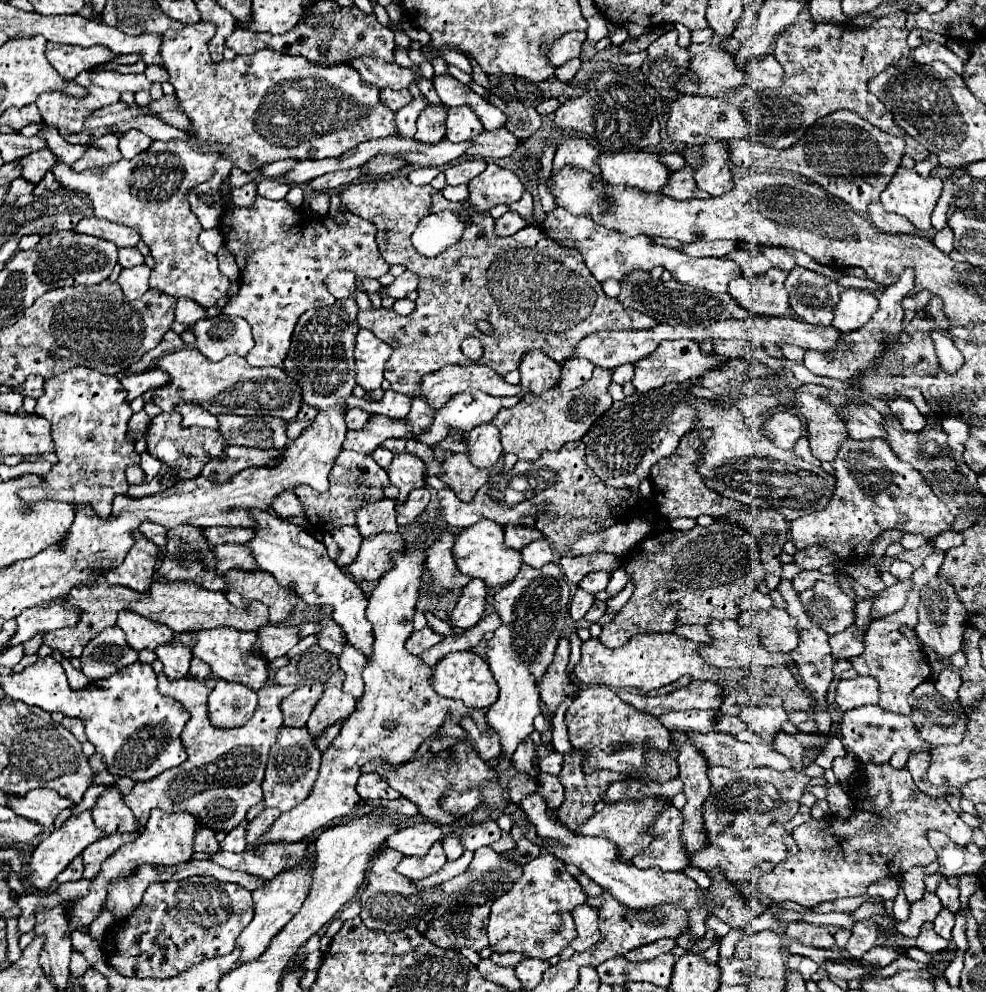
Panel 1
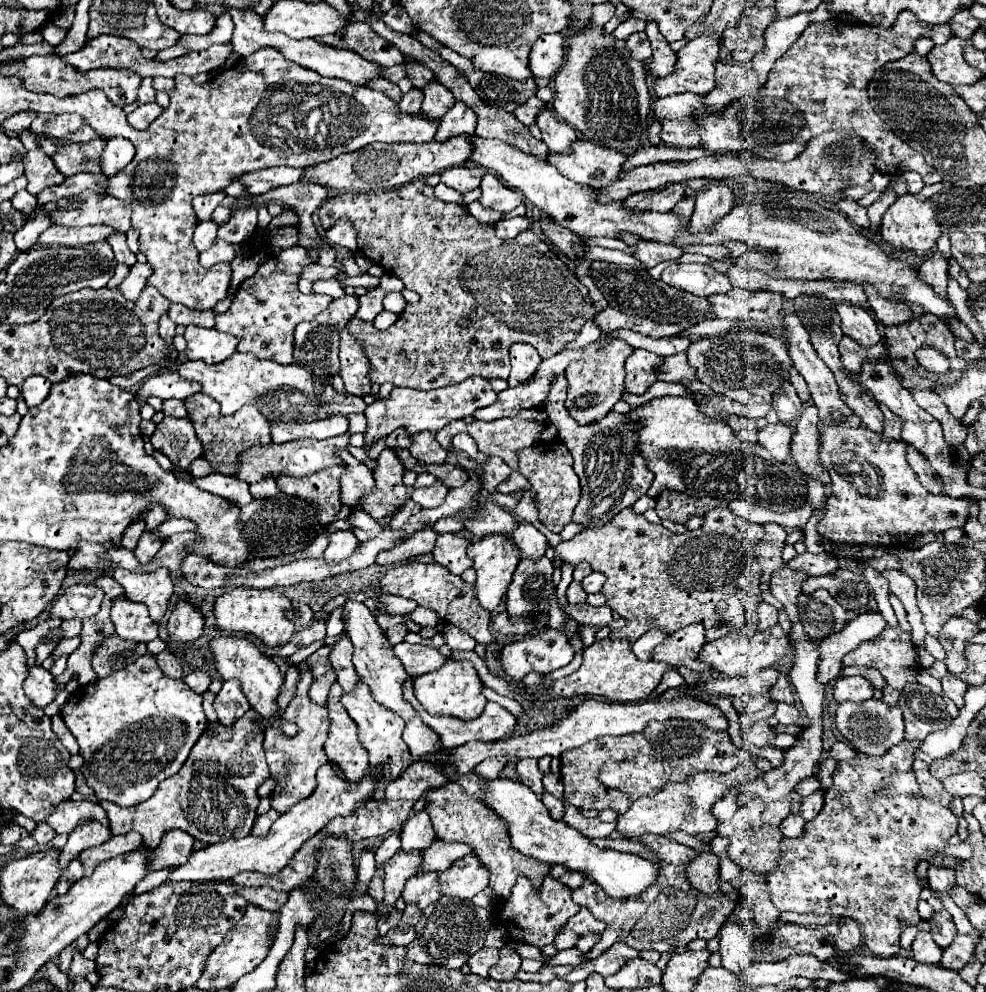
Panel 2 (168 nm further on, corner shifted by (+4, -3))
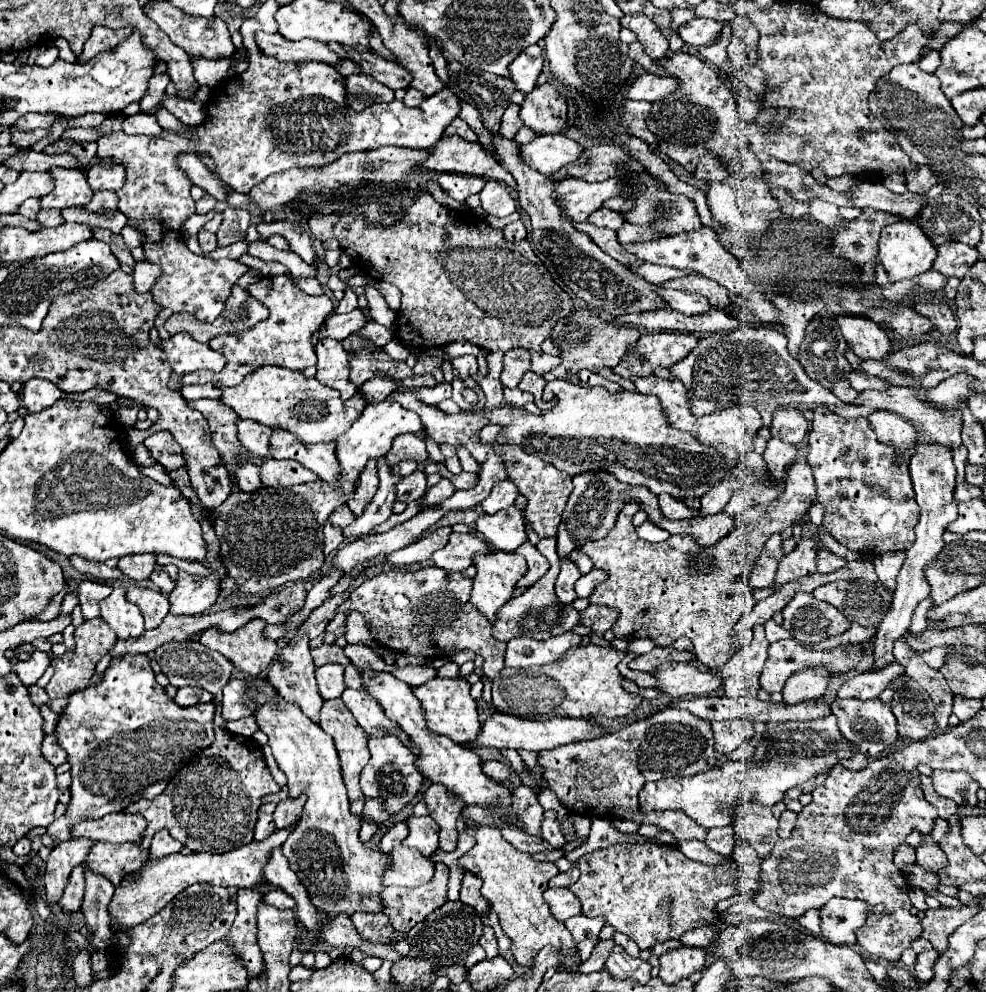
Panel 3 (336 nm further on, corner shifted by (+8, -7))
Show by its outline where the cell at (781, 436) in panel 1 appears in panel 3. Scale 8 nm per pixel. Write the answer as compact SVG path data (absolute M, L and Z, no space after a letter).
M768 438L768 444L766 444L766 452L764 452L764 460L772 472L774 478L782 480L786 476L786 470L788 466L798 458L798 452L796 452L796 446L792 444L786 444L778 438Z

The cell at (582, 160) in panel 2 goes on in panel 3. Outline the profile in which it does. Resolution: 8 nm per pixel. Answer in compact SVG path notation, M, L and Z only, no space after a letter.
M564 134L534 136L534 140L530 144L520 146L522 160L530 168L542 172L548 178L552 178L556 172L560 172L560 168L574 164L582 156L582 152L584 152L584 148L576 140L572 140Z

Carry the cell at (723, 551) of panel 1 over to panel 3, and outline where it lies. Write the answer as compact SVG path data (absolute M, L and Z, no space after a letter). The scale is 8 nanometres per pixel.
M796 460L790 468L788 468L788 476L786 476L786 480L784 480L784 490L782 490L782 494L778 496L778 500L776 502L772 502L772 504L768 505L755 505L752 508L748 508L748 510L744 510L742 514L738 514L738 516L734 516L734 528L718 542L718 544L714 544L714 546L700 546L690 534L680 534L680 536L670 536L670 540L664 540L664 542L658 542L658 544L654 544L654 542L646 542L646 540L640 540L638 538L638 534L636 534L636 528L634 528L634 524L632 524L632 516L636 514L636 512L640 509L639 505L634 502L626 502L624 504L624 508L620 510L620 514L618 514L618 518L616 518L616 524L614 524L614 528L612 528L612 532L608 532L608 536L606 538L600 538L600 540L596 540L596 542L588 542L588 544L584 544L584 546L580 546L578 550L580 552L584 552L586 556L590 556L592 558L592 562L594 562L594 568L598 568L598 570L602 570L602 572L606 572L608 574L608 578L602 582L602 584L598 584L598 588L594 588L594 592L590 594L590 602L592 604L602 604L602 606L608 606L608 608L614 608L614 610L618 610L620 612L620 616L618 616L618 620L616 620L616 624L612 626L612 632L614 632L614 636L616 638L622 638L622 640L630 640L630 636L634 636L634 638L650 638L656 646L672 646L678 638L682 638L682 636L686 636L686 638L690 638L692 640L692 644L694 644L694 652L696 652L696 658L704 664L704 666L710 666L710 668L720 668L722 664L726 664L728 662L728 658L732 656L732 646L734 646L734 642L736 642L736 624L740 622L740 618L744 616L744 614L750 614L752 612L752 606L756 604L756 600L750 600L752 598L752 590L764 589L764 588L750 588L750 572L752 572L752 564L754 564L754 560L760 556L760 552L762 552L762 546L764 546L764 542L772 536L772 534L780 534L780 532L784 532L786 528L790 528L790 526L794 526L794 522L796 520L800 520L802 518L802 514L806 514L808 512L808 508L816 502L816 484L814 484L814 476L812 476L812 468L810 468L810 464L806 462L806 460Z

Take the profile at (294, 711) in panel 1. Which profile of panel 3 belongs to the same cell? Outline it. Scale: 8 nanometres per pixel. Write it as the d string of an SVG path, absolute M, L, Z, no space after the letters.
M326 664L322 668L316 668L316 682L322 700L340 698L344 692L344 668L338 664Z

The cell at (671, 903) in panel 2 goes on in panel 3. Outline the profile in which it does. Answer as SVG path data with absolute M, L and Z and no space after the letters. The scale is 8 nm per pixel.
M654 842L614 844L610 848L588 852L580 858L578 868L582 874L578 882L572 884L568 890L574 896L578 896L578 900L582 902L582 914L590 918L604 916L608 926L632 938L640 950L652 950L660 942L666 942L672 938L680 940L682 934L686 934L688 930L714 924L714 920L720 916L716 912L716 904L720 900L726 900L738 894L738 888L736 888L738 868L732 860L726 860L720 866L708 866L708 864L686 858L676 846L664 846Z

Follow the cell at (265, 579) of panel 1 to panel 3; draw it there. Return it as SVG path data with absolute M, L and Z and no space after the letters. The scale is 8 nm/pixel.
M248 620L242 628L234 632L220 632L218 628L208 628L202 632L200 642L206 648L224 654L238 672L258 676L266 672L278 654L278 642L264 636L264 620Z

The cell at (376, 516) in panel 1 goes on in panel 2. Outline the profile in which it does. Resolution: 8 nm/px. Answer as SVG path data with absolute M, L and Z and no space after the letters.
M338 450L336 456L342 460L346 472L340 478L340 498L342 504L348 504L350 508L358 506L358 498L372 488L372 472L358 462L348 450Z

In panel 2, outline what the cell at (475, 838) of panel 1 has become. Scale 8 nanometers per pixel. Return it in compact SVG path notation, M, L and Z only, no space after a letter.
M436 840L428 850L422 850L422 864L420 864L420 876L428 872L442 872L454 860L460 860L468 854L468 848L464 844L450 844L444 840Z

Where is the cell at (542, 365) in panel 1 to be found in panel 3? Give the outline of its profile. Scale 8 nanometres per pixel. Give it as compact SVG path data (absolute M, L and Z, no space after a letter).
M512 348L504 354L504 372L500 380L506 388L516 388L528 370L530 370L530 352L526 348Z

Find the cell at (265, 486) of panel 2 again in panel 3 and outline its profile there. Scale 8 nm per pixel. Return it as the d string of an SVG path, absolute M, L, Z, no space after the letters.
M246 462L236 470L236 480L238 480L238 486L242 492L256 492L262 486L260 468L252 462Z

